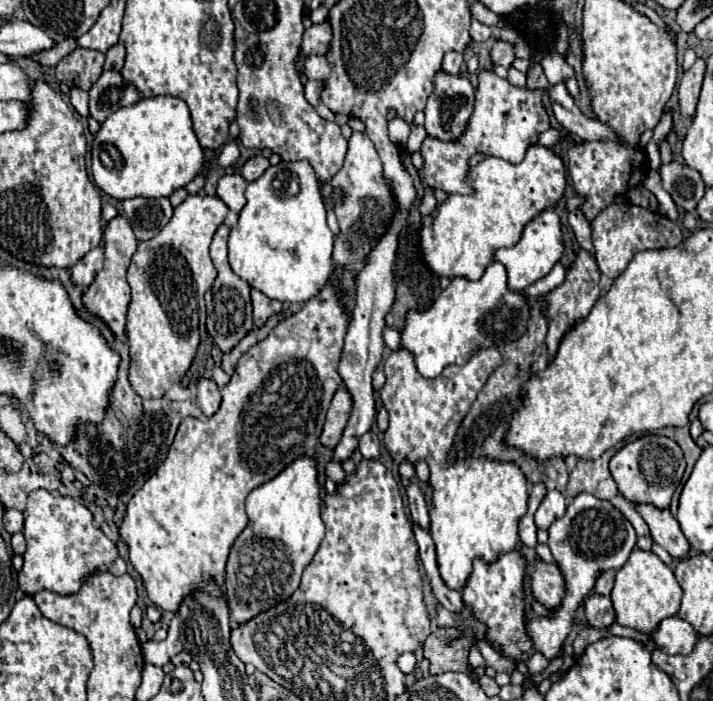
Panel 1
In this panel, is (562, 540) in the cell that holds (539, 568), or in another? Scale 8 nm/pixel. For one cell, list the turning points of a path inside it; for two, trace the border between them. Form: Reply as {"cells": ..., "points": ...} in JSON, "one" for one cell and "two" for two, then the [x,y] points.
{"cells":"two","points":[[551,612],[561,609],[564,597],[567,595],[565,577],[563,576],[563,573],[561,572],[559,565],[556,563]]}

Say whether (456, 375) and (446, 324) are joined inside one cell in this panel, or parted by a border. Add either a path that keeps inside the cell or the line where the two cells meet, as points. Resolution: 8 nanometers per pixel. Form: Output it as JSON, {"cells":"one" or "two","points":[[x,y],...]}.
{"cells":"two","points":[[412,352],[420,375],[428,379],[435,379],[441,374],[443,368],[446,368],[449,364],[466,364],[476,354],[476,351],[491,347]]}

